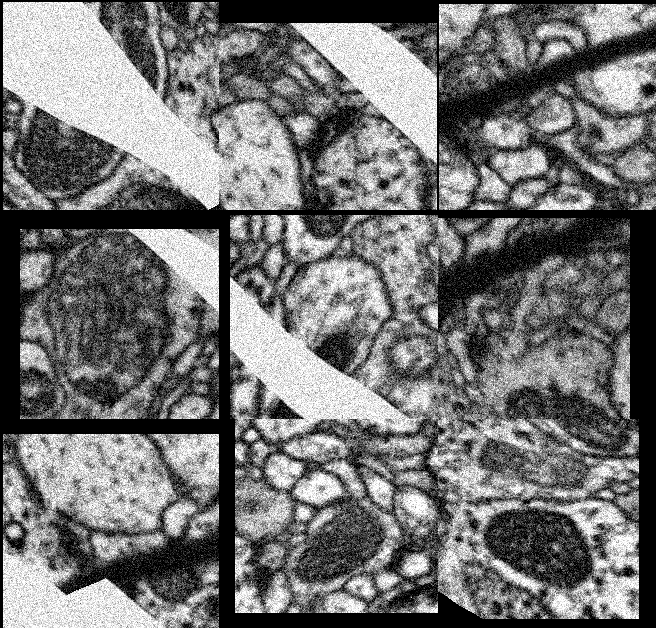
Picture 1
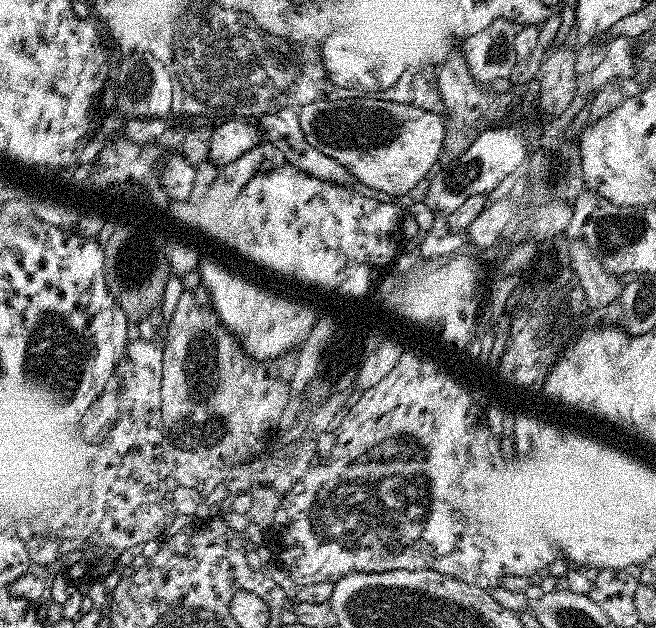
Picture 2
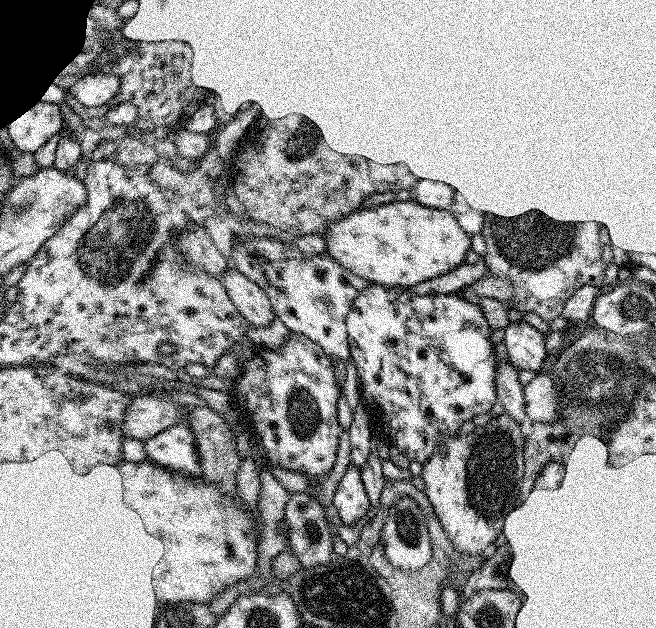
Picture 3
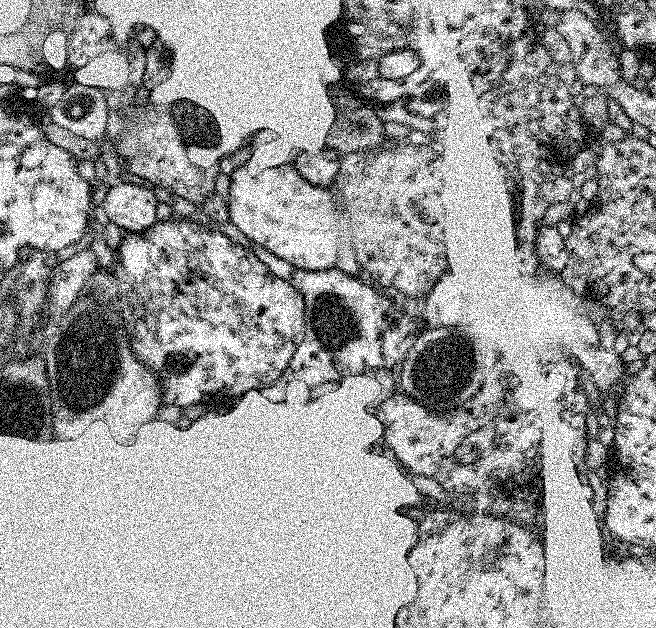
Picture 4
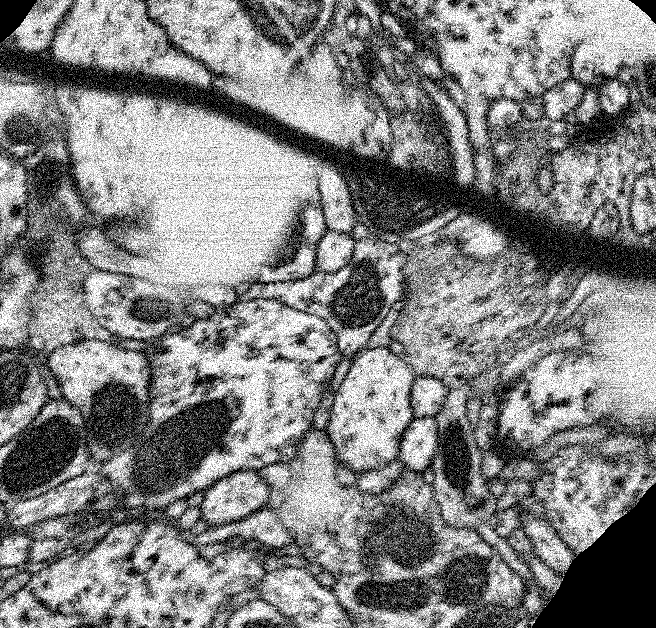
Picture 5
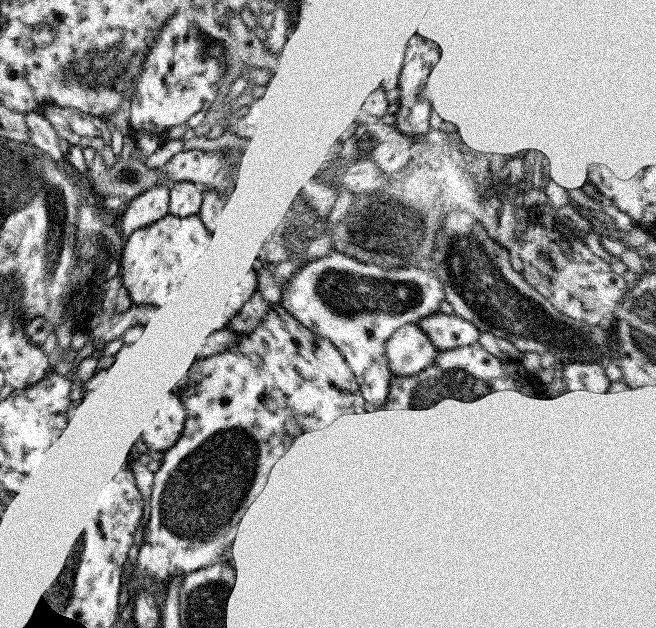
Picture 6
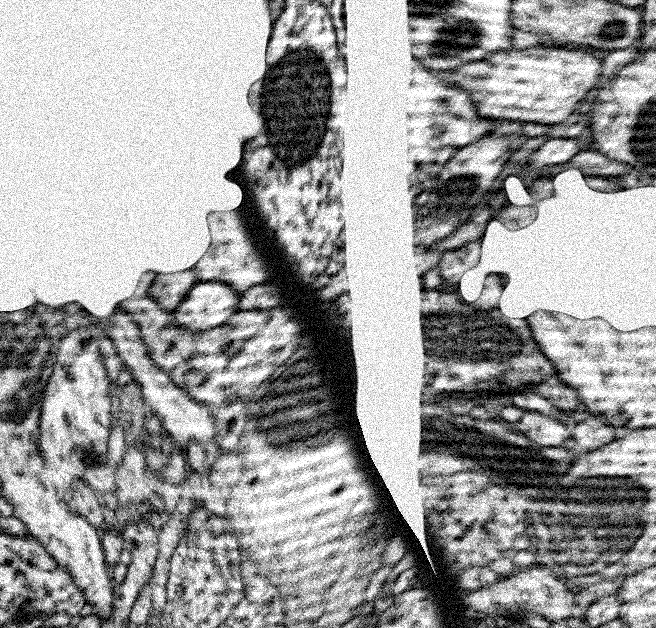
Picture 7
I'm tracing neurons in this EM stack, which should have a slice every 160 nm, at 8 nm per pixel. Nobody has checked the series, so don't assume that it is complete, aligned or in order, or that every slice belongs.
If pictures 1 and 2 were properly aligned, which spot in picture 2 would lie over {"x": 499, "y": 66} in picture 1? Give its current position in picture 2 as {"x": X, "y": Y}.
{"x": 598, "y": 318}

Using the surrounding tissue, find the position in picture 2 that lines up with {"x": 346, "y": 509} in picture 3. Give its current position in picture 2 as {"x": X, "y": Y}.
{"x": 486, "y": 236}

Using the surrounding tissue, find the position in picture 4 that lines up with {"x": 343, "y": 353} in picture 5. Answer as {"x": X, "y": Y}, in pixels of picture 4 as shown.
{"x": 292, "y": 279}

